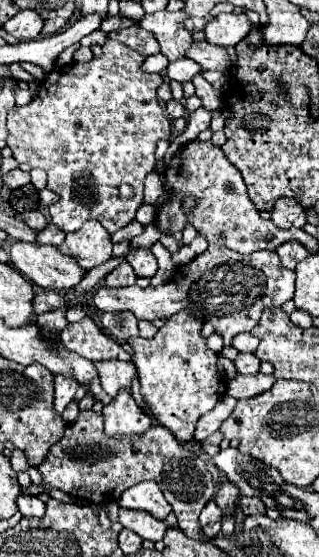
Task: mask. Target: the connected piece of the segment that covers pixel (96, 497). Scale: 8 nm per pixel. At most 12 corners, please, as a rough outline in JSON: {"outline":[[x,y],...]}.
{"outline":[[79,411],[37,469],[43,483],[97,505],[157,481],[179,529],[207,541],[215,495],[195,451],[161,425],[107,437]]}

